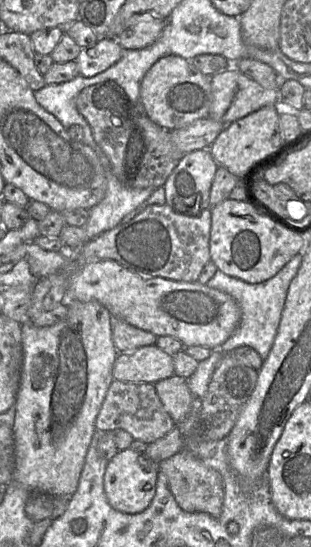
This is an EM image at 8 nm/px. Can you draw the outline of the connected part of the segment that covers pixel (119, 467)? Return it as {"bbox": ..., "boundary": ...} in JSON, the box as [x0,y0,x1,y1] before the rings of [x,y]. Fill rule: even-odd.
{"bbox":[104,448,159,514],"boundary":[[[130,448],[118,451],[108,462],[104,474],[104,491],[110,506],[126,514],[143,512],[154,498],[159,471],[158,463],[144,453]]]}

